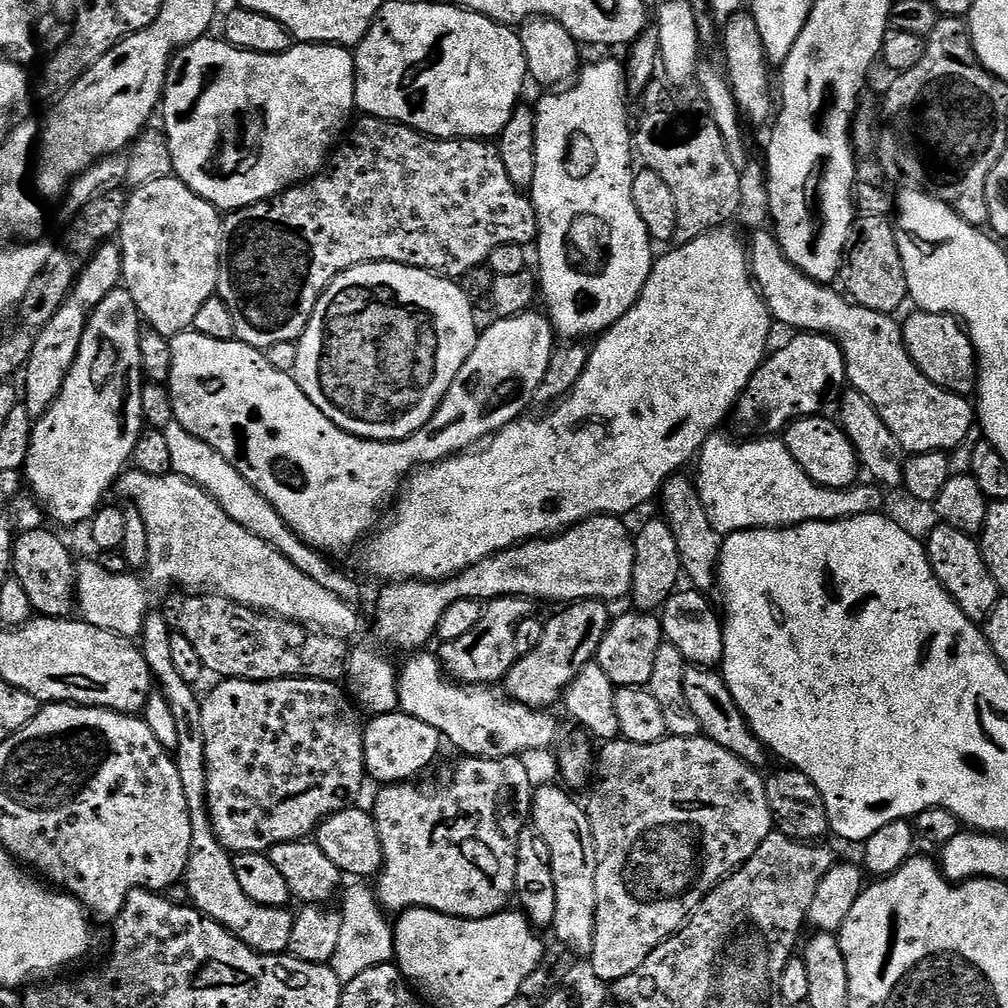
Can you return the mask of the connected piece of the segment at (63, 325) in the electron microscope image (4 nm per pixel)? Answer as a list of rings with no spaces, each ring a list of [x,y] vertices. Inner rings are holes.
[[[116,242],[103,244],[96,251],[94,258],[82,270],[82,274],[76,279],[72,292],[66,298],[66,302],[46,322],[42,334],[38,334],[38,342],[34,342],[34,350],[30,350],[28,363],[22,369],[24,376],[24,392],[22,388],[22,404],[28,409],[34,418],[44,415],[44,412],[55,402],[62,386],[66,382],[66,374],[74,366],[74,358],[78,354],[78,346],[82,342],[82,334],[88,325],[88,317],[115,288],[122,284],[122,254],[120,245]]]

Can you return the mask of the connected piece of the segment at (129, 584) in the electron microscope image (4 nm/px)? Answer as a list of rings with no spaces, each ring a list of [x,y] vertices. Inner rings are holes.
[[[81,561],[77,565],[76,595],[79,615],[87,624],[110,630],[119,636],[139,637],[144,629],[144,620],[150,611],[148,592],[143,582],[129,574],[126,576],[110,574],[103,570],[99,561]]]

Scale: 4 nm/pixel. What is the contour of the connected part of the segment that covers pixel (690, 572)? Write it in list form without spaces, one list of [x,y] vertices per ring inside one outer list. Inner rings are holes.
[[[684,474],[670,477],[662,489],[664,500],[663,519],[667,520],[670,530],[674,530],[674,542],[678,542],[678,558],[686,580],[693,589],[705,594],[711,593],[716,584],[716,567],[720,564],[721,533],[717,532],[707,516],[706,506],[699,496],[697,485],[687,480]]]

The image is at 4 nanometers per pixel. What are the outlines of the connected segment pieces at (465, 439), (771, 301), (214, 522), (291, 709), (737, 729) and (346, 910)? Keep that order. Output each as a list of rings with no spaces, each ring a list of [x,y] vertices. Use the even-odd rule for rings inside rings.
[[[536,310],[521,312],[519,316],[496,318],[493,321],[493,324],[485,332],[483,329],[477,335],[476,345],[470,354],[470,358],[466,358],[462,370],[458,370],[458,378],[454,378],[450,390],[446,390],[446,394],[442,398],[438,410],[430,418],[430,422],[426,422],[426,426],[422,426],[405,440],[363,440],[360,436],[342,430],[337,424],[330,422],[330,418],[326,418],[326,414],[322,414],[322,410],[318,410],[318,406],[314,406],[314,402],[310,402],[310,398],[306,398],[306,394],[302,394],[295,375],[274,370],[274,366],[270,366],[270,362],[266,362],[261,349],[251,348],[248,344],[243,344],[241,340],[237,339],[206,338],[202,334],[191,330],[171,337],[172,369],[167,386],[168,393],[172,396],[172,405],[176,415],[175,423],[181,424],[187,432],[194,434],[194,438],[198,438],[209,444],[214,450],[218,450],[218,454],[222,454],[222,458],[226,458],[226,462],[230,462],[230,466],[234,466],[234,470],[238,470],[238,474],[242,474],[242,478],[246,478],[246,482],[250,482],[250,486],[257,488],[272,503],[274,510],[278,510],[278,514],[292,527],[294,534],[298,534],[301,540],[305,540],[311,548],[316,549],[321,554],[348,552],[356,543],[359,545],[365,539],[364,532],[369,531],[368,533],[371,533],[377,527],[376,512],[382,511],[388,503],[388,507],[393,503],[394,497],[401,491],[402,485],[409,474],[417,471],[421,466],[437,464],[439,460],[447,460],[449,456],[458,456],[475,449],[481,442],[487,441],[497,432],[502,431],[507,424],[513,424],[515,420],[521,419],[527,413],[524,411],[527,410],[528,403],[531,405],[535,401],[536,391],[538,386],[542,386],[542,377],[545,376],[546,366],[550,366],[550,358],[552,357],[554,347],[552,321],[548,319],[547,315],[540,313],[539,316]]]
[[[771,231],[754,233],[752,244],[750,240],[747,250],[752,279],[759,288],[761,296],[764,297],[768,313],[772,315],[773,321],[777,325],[785,324],[788,328],[796,328],[792,330],[818,332],[836,340],[840,344],[848,367],[847,383],[875,406],[882,422],[890,426],[890,434],[898,438],[905,453],[948,452],[957,448],[962,438],[970,434],[974,426],[973,401],[963,396],[956,396],[953,392],[947,392],[945,388],[938,387],[934,382],[930,382],[930,378],[922,375],[906,350],[901,325],[897,321],[895,324],[892,321],[895,319],[889,313],[866,310],[861,304],[853,304],[847,295],[839,291],[836,293],[835,287],[819,284],[817,280],[809,278],[805,272],[798,270],[798,266],[788,261]]]
[[[128,470],[121,475],[118,481],[118,492],[128,499],[135,507],[140,509],[142,514],[142,522],[146,522],[146,534],[150,538],[150,554],[148,555],[148,566],[146,575],[156,584],[177,584],[180,590],[207,590],[209,593],[217,596],[225,596],[227,600],[233,600],[239,604],[245,604],[247,608],[255,608],[261,614],[270,616],[278,616],[282,620],[295,620],[298,624],[303,624],[312,630],[329,633],[333,636],[341,638],[349,638],[348,636],[356,636],[360,632],[360,616],[355,607],[346,602],[342,602],[342,598],[338,598],[338,594],[330,594],[330,590],[318,586],[318,582],[314,582],[314,578],[306,578],[306,574],[302,574],[302,570],[298,570],[298,566],[294,566],[294,562],[287,560],[282,553],[274,546],[270,546],[270,542],[266,542],[262,538],[258,538],[254,534],[250,534],[250,530],[246,530],[242,526],[238,526],[238,522],[234,522],[234,518],[230,518],[230,514],[226,514],[226,510],[222,510],[220,503],[212,497],[203,488],[197,484],[191,484],[186,478],[178,475],[170,476],[151,476],[150,474],[142,474],[135,470]]]
[[[230,680],[216,682],[212,693],[202,700],[202,735],[206,737],[206,790],[208,817],[223,848],[233,854],[267,853],[275,844],[285,844],[311,837],[327,816],[353,807],[364,788],[364,724],[361,713],[339,683],[330,680]]]
[[[689,666],[684,679],[686,686],[686,702],[690,702],[690,710],[694,710],[694,718],[698,718],[700,730],[709,740],[718,742],[718,746],[726,746],[738,758],[753,766],[760,766],[766,757],[764,743],[750,730],[746,718],[738,710],[730,690],[726,686],[723,675],[710,668]]]
[[[352,882],[343,889],[338,911],[342,918],[342,934],[338,938],[338,950],[334,950],[334,958],[330,967],[338,974],[341,985],[354,982],[362,970],[370,970],[379,964],[393,963],[396,955],[396,937],[393,925],[377,900],[375,891],[368,888],[367,883]],[[344,896],[344,901],[343,900]],[[388,919],[388,920],[387,920]]]

